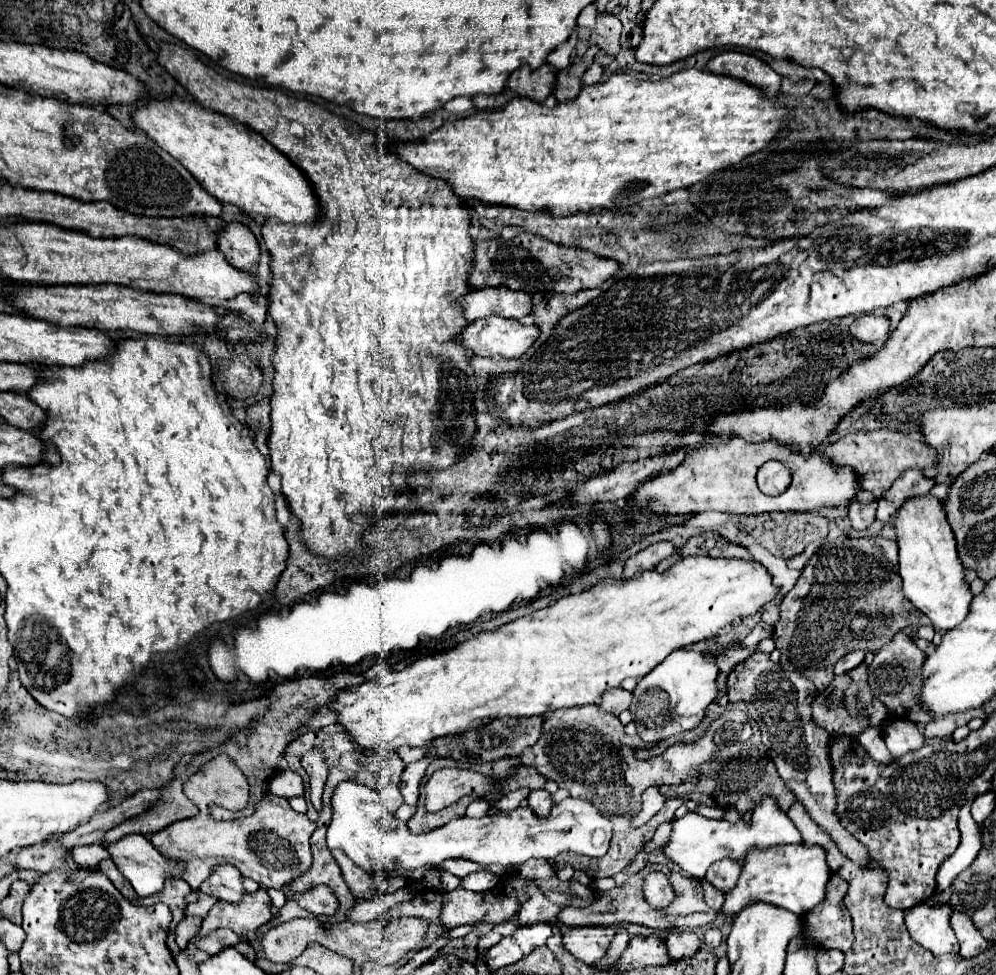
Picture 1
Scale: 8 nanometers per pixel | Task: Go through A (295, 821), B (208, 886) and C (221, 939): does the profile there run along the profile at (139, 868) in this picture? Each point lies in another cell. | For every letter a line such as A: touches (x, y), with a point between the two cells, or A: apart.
A: touches (168, 858)
B: apart
C: apart

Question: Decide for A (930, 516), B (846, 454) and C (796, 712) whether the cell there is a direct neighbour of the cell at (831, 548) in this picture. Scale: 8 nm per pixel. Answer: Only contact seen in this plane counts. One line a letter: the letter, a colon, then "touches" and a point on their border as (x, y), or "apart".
A: touches (901, 582)
B: apart
C: touches (800, 673)

